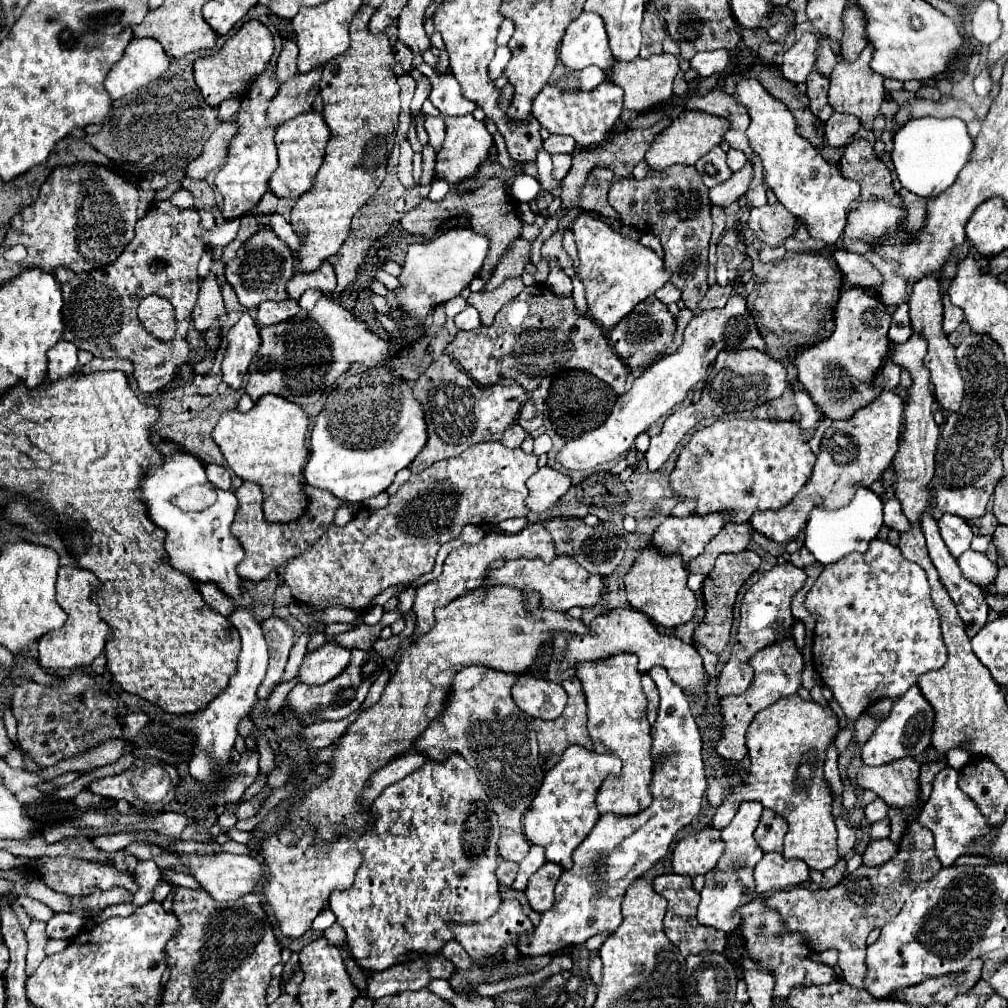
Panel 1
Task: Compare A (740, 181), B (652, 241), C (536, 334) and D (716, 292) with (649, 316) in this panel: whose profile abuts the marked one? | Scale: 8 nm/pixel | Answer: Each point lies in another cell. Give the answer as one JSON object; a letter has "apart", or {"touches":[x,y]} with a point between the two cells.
{"A":"apart","B":"apart","C":{"touches":[616,352]},"D":"apart"}

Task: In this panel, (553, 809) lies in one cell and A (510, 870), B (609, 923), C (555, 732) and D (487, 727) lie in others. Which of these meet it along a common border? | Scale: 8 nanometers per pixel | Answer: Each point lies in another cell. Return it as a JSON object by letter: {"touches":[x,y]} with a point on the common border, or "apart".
{"A":"apart","B":{"touches":[580,843]},"C":{"touches":[566,749]},"D":{"touches":[528,809]}}

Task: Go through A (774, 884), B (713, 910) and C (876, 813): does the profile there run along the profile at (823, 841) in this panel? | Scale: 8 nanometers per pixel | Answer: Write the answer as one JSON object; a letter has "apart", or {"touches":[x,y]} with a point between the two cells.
{"A":{"touches":[798,858]},"B":{"touches":[739,808]},"C":"apart"}

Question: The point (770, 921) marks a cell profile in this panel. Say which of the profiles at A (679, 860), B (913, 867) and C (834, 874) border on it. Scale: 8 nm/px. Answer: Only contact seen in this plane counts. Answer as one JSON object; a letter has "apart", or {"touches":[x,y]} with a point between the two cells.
{"A":"apart","B":{"touches":[785,924]},"C":"apart"}

